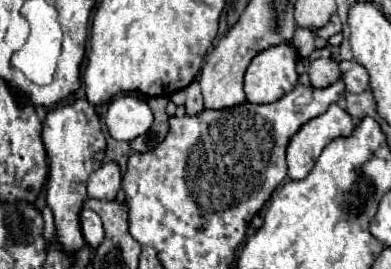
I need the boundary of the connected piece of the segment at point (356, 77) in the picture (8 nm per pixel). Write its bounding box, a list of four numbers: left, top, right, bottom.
[339,60,369,94]

